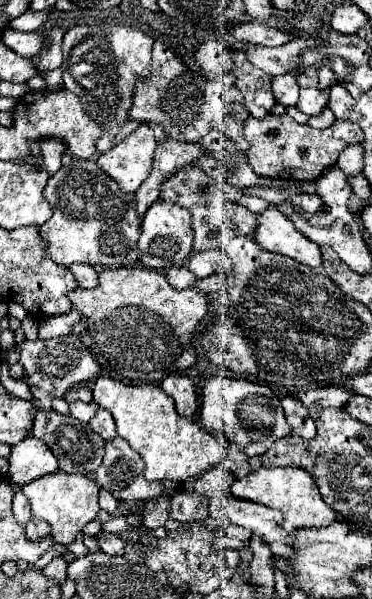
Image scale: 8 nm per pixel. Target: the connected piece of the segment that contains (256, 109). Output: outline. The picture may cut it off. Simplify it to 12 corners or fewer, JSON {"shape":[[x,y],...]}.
{"shape":[[233,50],[231,72],[255,118],[277,104],[271,78],[243,50]]}

